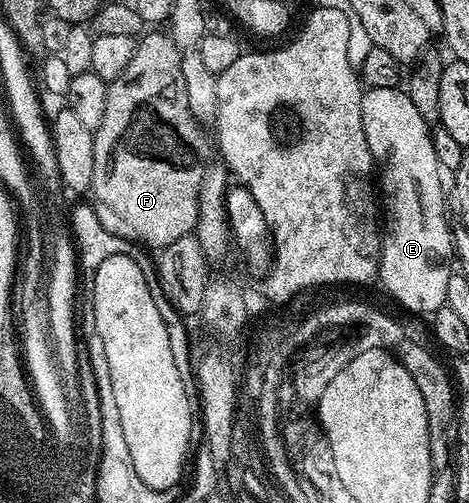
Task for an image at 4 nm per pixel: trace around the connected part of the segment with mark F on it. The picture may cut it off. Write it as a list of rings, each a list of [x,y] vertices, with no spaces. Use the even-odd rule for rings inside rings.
[[[143,33],[137,39],[134,51],[132,52],[132,60],[128,60],[128,68],[124,68],[124,72],[120,74],[116,81],[107,85],[108,104],[104,104],[104,120],[100,120],[100,124],[94,131],[94,172],[92,174],[92,184],[90,190],[94,199],[92,205],[96,216],[100,220],[100,224],[104,224],[104,228],[108,228],[108,232],[112,232],[116,236],[120,236],[124,240],[135,243],[143,248],[161,248],[172,244],[172,240],[180,240],[180,236],[195,233],[198,225],[198,201],[200,200],[200,188],[202,181],[206,175],[208,167],[211,165],[210,148],[212,152],[212,138],[205,134],[203,123],[196,120],[196,116],[192,116],[192,108],[188,106],[188,92],[184,88],[184,72],[182,71],[183,51],[170,38],[169,33],[162,34]]]

